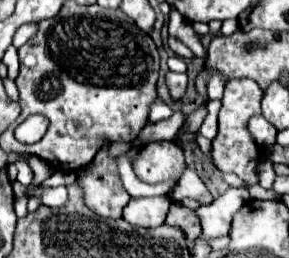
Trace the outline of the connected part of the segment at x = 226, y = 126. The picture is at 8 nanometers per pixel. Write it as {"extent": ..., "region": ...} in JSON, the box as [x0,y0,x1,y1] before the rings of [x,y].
{"extent":[212,78,263,188],"region":[[[250,78],[230,80],[225,86],[222,108],[220,108],[220,116],[218,116],[218,136],[212,140],[214,164],[222,172],[238,174],[244,180],[246,188],[258,184],[260,150],[258,150],[258,144],[252,138],[250,130],[248,130],[248,120],[252,116],[260,116],[262,114],[261,100],[263,94],[262,88],[254,80],[250,80]]]}

